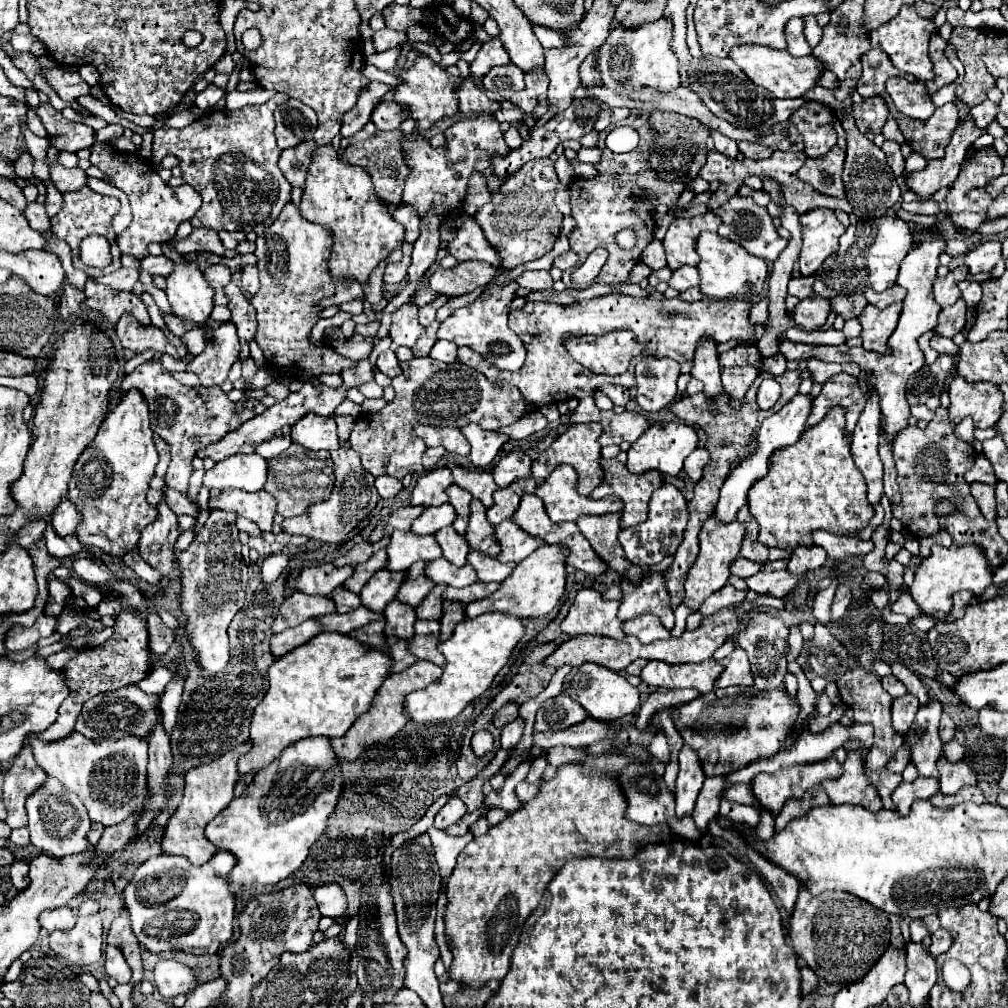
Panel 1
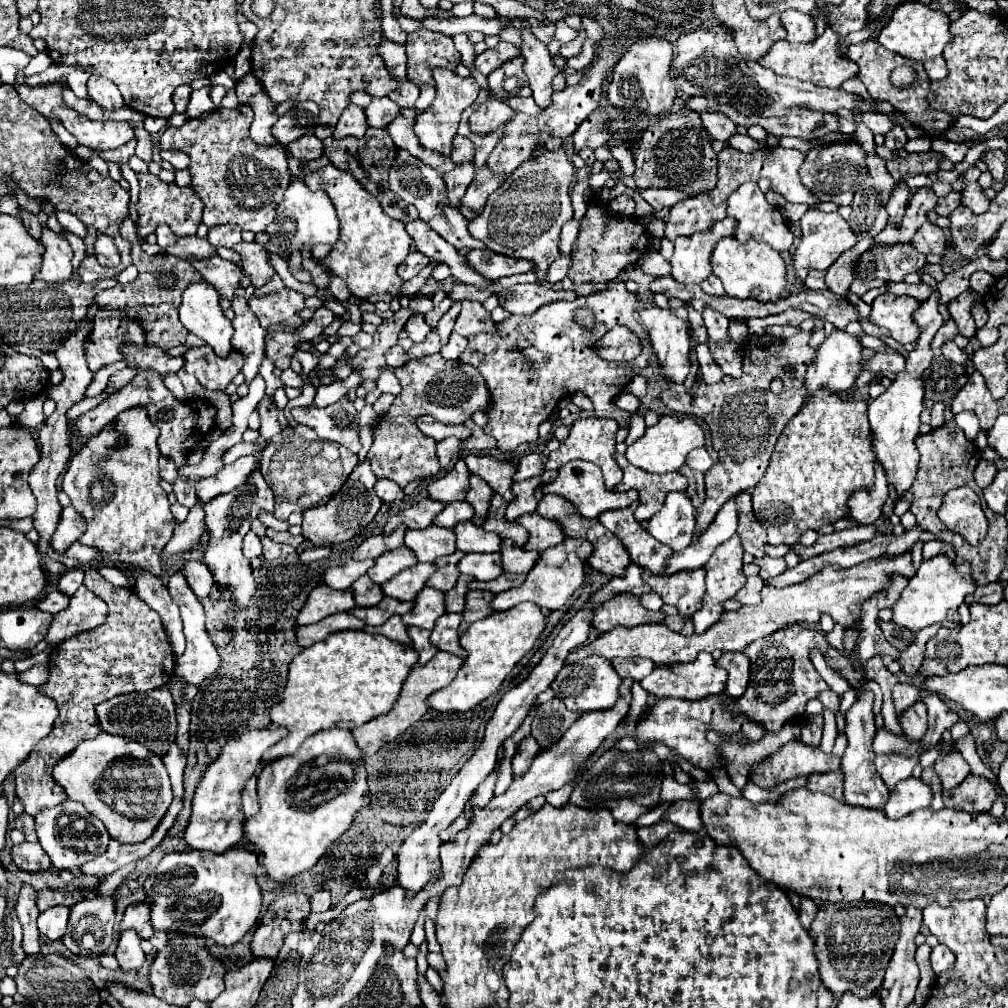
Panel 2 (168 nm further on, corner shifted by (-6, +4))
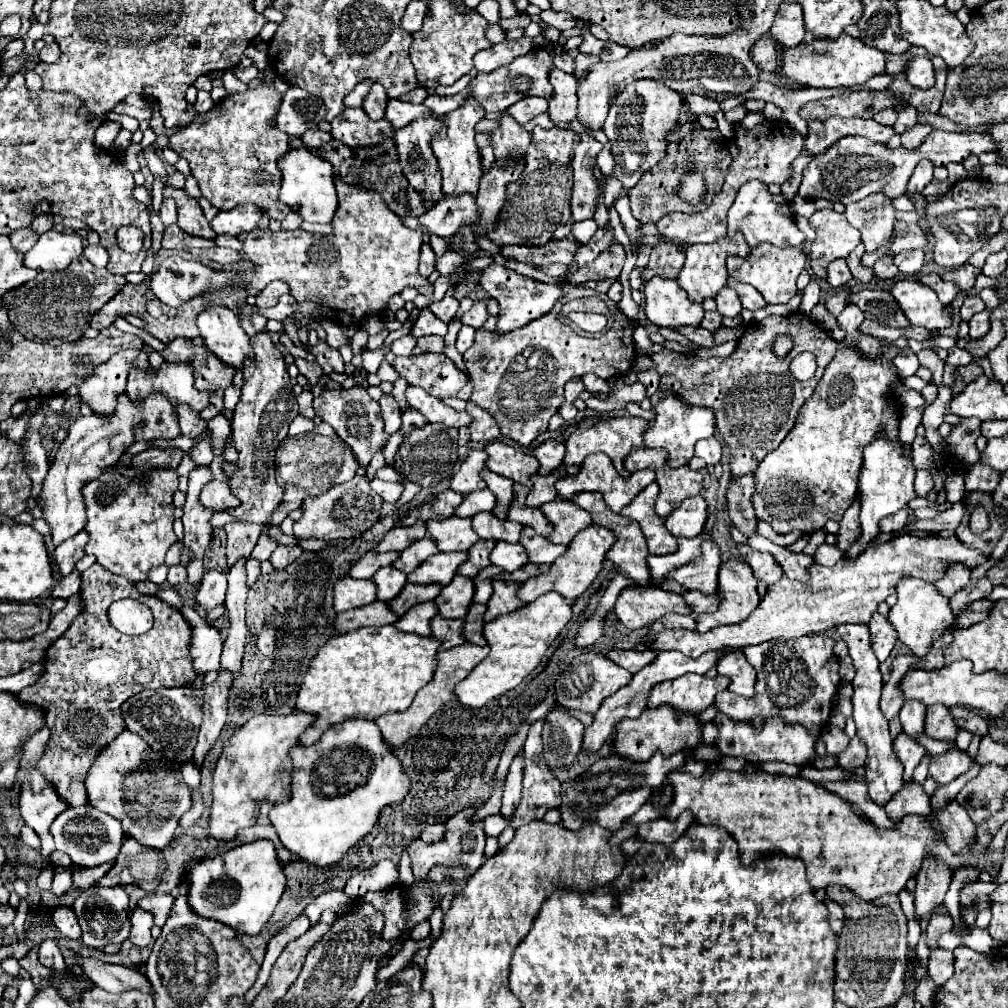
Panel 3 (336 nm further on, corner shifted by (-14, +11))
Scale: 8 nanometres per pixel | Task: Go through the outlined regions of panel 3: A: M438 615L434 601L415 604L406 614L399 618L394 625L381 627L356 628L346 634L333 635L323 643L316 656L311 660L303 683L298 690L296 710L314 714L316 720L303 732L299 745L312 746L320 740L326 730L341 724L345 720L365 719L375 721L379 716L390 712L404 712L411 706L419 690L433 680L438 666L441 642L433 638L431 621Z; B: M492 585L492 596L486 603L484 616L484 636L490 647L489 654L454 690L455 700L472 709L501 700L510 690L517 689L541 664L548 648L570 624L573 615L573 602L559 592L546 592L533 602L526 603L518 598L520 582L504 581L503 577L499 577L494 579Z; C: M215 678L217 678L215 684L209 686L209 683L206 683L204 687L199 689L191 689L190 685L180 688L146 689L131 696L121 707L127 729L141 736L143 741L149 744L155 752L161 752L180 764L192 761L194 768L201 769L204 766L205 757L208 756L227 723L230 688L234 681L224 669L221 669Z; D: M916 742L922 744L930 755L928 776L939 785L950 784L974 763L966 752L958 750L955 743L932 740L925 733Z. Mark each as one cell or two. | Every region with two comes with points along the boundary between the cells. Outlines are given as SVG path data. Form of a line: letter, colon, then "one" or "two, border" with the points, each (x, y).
A: two, border (393, 625), (399, 629), (419, 635), (432, 635)
B: two, border (526, 604), (517, 610), (484, 623)
C: two, border (204, 687), (202, 720), (198, 727), (192, 760)
D: two, border (955, 747), (942, 752), (930, 755)

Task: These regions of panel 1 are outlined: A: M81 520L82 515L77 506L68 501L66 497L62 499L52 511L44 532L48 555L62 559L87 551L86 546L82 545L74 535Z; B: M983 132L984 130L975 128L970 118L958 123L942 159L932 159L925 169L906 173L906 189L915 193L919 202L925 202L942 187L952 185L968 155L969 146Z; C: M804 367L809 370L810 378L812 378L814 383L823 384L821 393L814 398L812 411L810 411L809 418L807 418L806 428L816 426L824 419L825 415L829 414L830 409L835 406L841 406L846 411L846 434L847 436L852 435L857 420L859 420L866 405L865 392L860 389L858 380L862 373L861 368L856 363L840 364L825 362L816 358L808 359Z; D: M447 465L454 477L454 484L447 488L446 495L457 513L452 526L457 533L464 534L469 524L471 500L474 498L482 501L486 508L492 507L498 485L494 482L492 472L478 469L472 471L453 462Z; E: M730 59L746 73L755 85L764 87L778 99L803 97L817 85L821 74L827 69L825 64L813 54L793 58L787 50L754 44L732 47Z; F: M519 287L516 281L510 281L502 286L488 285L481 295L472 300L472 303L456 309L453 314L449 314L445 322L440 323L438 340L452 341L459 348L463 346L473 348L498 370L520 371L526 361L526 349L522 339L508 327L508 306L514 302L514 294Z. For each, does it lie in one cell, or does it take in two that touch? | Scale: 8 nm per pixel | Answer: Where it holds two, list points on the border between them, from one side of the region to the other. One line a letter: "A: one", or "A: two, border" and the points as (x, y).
A: two, border (48, 519), (52, 528), (59, 535), (73, 535)
B: one
C: two, border (857, 379), (847, 372), (839, 372), (834, 373), (823, 384)
D: two, border (454, 484), (456, 483), (463, 487), (474, 497)
E: one
F: one

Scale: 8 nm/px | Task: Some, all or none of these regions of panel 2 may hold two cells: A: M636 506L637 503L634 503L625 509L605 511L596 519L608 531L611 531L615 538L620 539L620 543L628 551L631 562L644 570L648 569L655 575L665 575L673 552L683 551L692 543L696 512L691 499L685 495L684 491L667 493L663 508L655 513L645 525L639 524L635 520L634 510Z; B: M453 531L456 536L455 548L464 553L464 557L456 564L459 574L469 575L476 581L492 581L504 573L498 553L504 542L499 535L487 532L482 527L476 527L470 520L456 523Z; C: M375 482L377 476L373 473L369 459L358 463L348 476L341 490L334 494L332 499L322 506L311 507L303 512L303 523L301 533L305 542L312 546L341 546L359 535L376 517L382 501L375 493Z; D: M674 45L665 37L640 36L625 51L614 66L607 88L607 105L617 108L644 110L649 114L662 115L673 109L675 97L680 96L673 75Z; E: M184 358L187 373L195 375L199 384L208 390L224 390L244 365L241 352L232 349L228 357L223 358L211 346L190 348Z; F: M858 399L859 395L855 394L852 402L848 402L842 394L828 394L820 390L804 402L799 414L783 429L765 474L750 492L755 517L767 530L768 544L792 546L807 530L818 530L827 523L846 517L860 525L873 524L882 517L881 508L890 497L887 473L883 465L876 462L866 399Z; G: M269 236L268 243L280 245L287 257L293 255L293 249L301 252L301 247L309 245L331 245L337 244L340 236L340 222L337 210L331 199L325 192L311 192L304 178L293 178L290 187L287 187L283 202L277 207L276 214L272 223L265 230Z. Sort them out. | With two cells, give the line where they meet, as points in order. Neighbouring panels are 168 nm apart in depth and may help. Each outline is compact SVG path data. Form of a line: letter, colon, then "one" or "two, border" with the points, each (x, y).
A: two, border (644, 525), (643, 527), (653, 537), (674, 551)
B: two, border (497, 552), (470, 552), (464, 554)
C: one
D: one
E: one
F: two, border (876, 462), (873, 465), (873, 481), (871, 485), (858, 489), (848, 499), (848, 516)
G: one

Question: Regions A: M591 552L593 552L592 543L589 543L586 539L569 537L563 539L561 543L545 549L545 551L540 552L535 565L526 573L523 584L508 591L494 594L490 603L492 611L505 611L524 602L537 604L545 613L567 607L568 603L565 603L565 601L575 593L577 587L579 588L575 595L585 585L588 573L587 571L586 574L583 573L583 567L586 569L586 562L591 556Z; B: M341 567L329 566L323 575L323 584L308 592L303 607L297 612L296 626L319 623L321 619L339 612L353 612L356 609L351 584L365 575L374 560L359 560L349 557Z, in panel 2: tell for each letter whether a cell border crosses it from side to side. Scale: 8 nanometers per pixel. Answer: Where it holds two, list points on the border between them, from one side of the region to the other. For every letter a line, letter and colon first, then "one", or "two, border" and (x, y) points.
A: one
B: two, border (323, 585), (329, 586), (332, 589), (349, 590)

